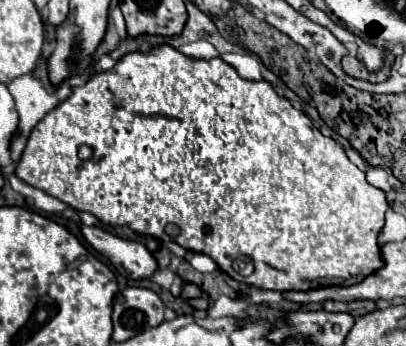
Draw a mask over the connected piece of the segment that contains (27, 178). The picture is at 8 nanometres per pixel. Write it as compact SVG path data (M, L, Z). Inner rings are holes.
M160 45L152 53L128 53L122 57L114 71L102 71L94 73L90 81L84 87L76 87L74 93L58 105L54 111L50 111L30 133L28 145L22 153L22 159L16 167L16 177L24 183L46 191L48 195L64 201L66 205L88 211L96 215L102 223L108 225L126 225L134 229L140 235L152 235L160 241L168 241L168 227L176 227L176 235L172 235L172 241L176 241L180 247L188 251L198 251L208 257L212 257L222 271L226 271L232 279L250 285L254 289L264 291L308 291L316 287L346 287L352 283L358 283L366 275L372 275L372 271L378 271L384 267L384 257L380 255L380 243L378 235L382 233L386 211L390 209L390 201L386 191L370 185L366 181L366 173L360 171L346 155L344 147L338 145L332 137L324 137L310 117L306 117L302 111L294 109L288 99L280 97L268 81L246 81L242 79L234 67L224 63L220 57L214 57L210 61L206 59L188 59L180 51L176 51L170 45ZM90 145L94 151L94 157L90 161L78 159L78 147ZM240 255L248 255L254 261L254 273L250 277L242 277L232 269L232 261Z

